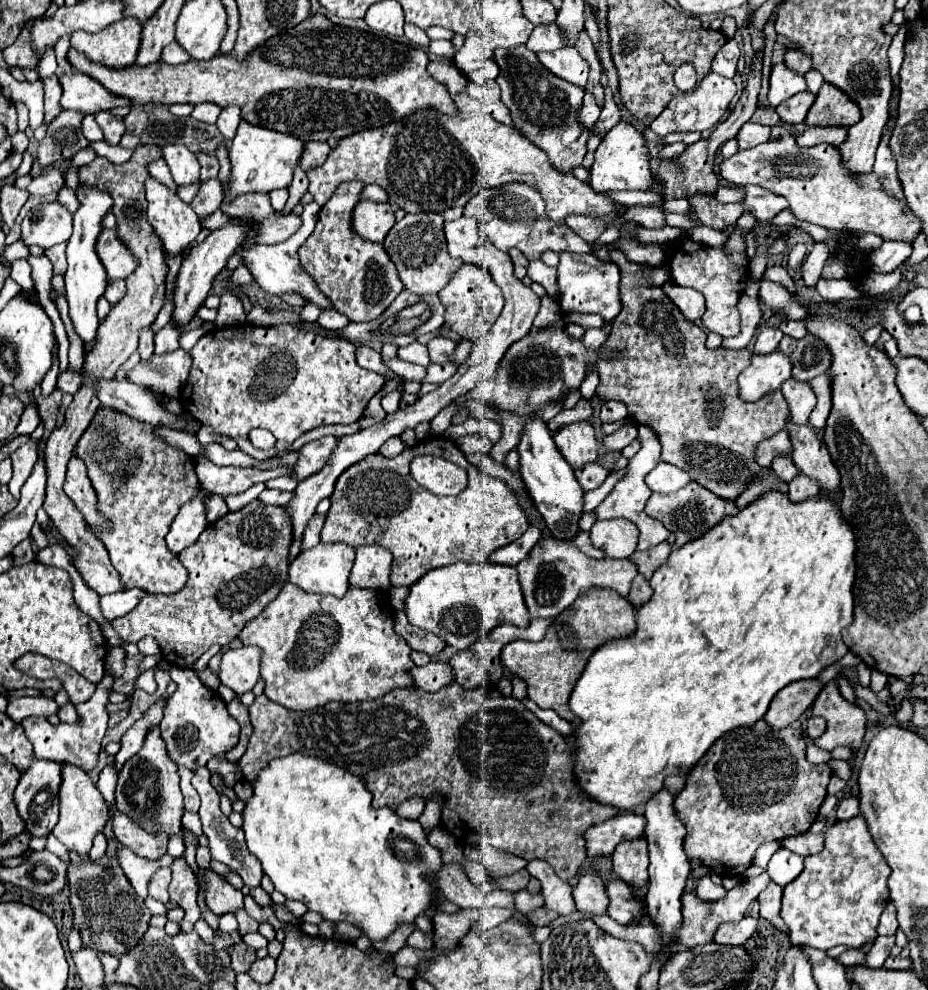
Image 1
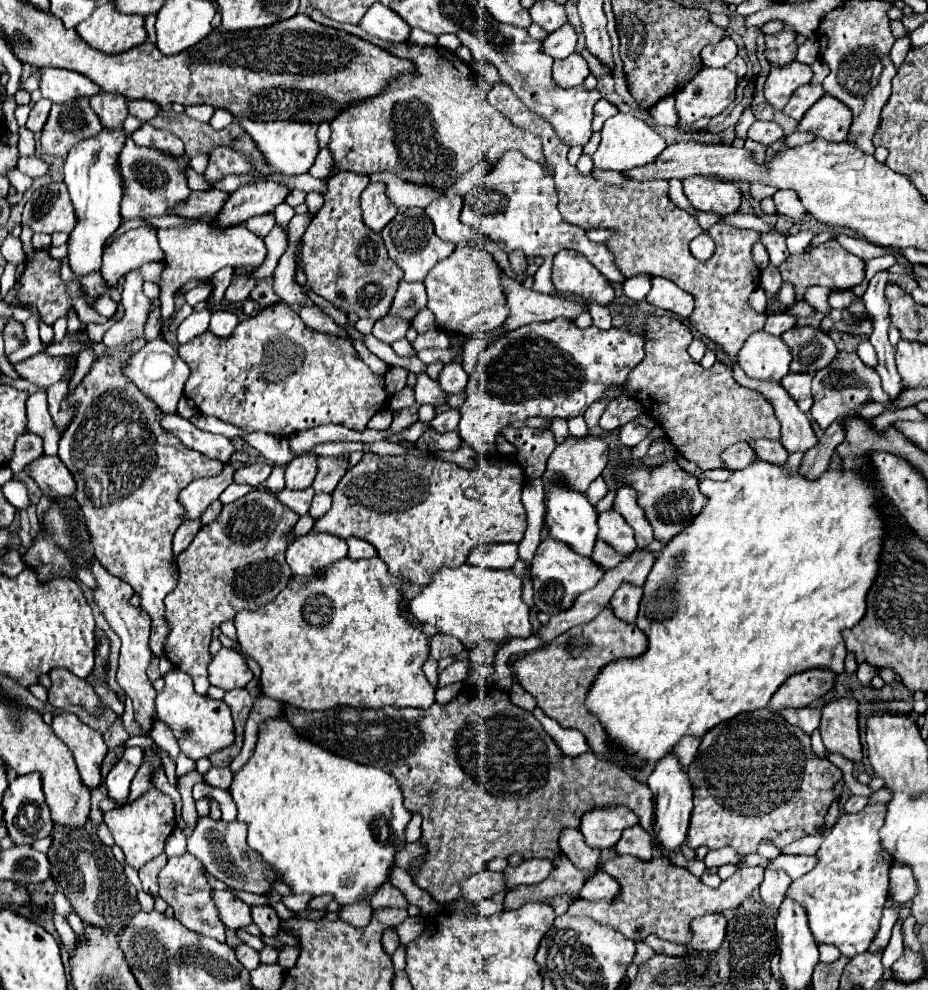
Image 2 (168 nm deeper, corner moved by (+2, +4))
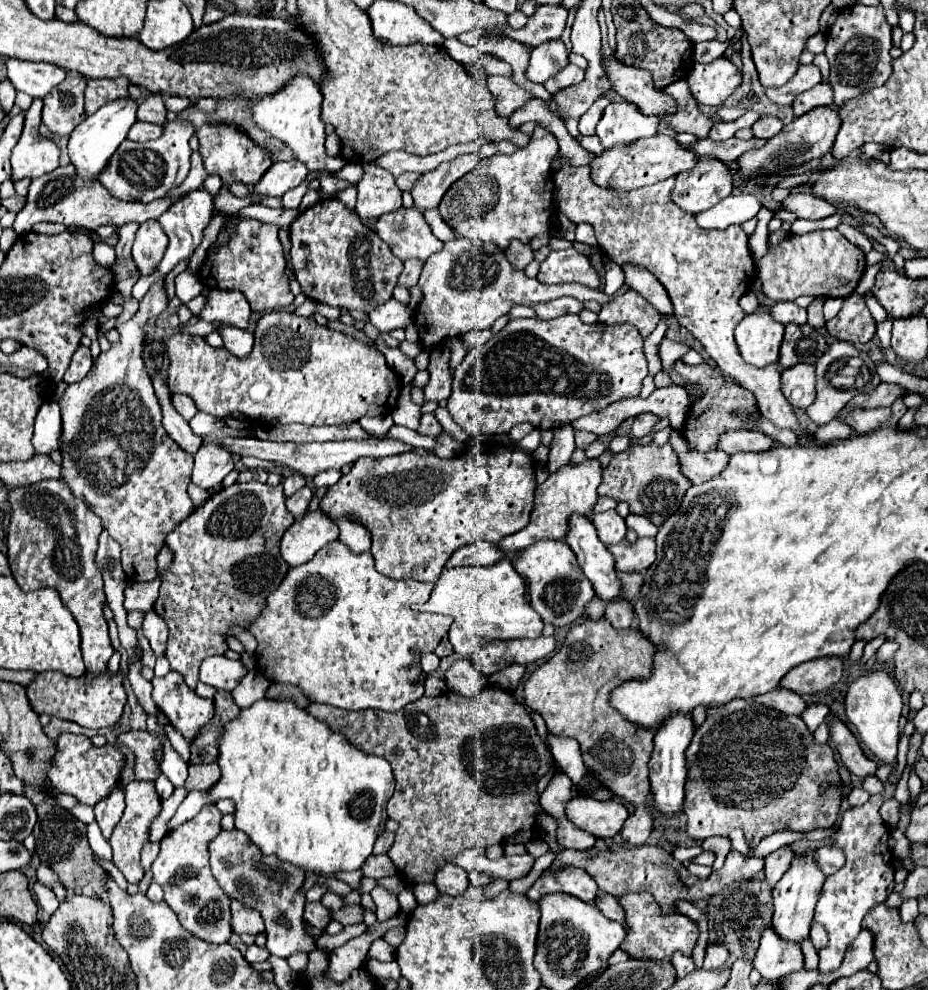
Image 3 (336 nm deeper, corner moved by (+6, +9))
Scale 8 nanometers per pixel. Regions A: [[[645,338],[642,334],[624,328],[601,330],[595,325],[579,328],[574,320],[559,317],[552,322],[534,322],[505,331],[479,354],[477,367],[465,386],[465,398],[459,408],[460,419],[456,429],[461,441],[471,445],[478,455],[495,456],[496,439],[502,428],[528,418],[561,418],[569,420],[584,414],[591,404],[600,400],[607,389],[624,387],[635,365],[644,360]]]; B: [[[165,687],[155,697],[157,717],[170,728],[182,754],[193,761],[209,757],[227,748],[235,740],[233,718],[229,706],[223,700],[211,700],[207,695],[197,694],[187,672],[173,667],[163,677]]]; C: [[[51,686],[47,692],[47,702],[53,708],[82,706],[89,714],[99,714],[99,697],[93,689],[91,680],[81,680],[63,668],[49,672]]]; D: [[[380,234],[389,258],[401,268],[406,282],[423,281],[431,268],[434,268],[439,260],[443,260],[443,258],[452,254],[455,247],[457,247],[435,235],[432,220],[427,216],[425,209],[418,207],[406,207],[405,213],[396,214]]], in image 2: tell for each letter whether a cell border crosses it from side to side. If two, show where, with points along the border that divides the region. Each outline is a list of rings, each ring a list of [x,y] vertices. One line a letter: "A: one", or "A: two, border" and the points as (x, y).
A: one
B: one
C: one
D: one

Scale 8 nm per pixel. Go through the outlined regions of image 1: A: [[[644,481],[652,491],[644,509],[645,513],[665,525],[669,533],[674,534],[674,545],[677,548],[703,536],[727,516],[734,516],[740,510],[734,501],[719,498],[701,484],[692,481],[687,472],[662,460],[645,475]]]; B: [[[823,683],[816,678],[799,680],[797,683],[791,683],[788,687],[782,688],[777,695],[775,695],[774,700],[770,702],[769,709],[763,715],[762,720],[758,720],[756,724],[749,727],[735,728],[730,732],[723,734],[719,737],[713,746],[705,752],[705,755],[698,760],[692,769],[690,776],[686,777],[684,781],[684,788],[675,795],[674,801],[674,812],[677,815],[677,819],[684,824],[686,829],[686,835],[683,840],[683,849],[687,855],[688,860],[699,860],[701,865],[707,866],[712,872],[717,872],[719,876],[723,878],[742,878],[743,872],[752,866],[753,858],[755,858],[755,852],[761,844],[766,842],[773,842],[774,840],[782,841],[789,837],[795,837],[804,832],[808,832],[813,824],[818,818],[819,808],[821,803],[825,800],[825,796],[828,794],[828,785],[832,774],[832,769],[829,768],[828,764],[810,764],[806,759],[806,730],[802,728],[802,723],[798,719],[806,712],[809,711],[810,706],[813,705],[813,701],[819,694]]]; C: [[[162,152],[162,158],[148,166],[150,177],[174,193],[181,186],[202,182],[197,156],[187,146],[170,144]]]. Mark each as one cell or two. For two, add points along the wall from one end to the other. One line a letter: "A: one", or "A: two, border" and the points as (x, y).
A: two, border (692, 481), (670, 492), (652, 493)
B: two, border (762, 720), (773, 729), (781, 729), (792, 721), (797, 721)
C: two, border (162, 156), (172, 179), (180, 186)

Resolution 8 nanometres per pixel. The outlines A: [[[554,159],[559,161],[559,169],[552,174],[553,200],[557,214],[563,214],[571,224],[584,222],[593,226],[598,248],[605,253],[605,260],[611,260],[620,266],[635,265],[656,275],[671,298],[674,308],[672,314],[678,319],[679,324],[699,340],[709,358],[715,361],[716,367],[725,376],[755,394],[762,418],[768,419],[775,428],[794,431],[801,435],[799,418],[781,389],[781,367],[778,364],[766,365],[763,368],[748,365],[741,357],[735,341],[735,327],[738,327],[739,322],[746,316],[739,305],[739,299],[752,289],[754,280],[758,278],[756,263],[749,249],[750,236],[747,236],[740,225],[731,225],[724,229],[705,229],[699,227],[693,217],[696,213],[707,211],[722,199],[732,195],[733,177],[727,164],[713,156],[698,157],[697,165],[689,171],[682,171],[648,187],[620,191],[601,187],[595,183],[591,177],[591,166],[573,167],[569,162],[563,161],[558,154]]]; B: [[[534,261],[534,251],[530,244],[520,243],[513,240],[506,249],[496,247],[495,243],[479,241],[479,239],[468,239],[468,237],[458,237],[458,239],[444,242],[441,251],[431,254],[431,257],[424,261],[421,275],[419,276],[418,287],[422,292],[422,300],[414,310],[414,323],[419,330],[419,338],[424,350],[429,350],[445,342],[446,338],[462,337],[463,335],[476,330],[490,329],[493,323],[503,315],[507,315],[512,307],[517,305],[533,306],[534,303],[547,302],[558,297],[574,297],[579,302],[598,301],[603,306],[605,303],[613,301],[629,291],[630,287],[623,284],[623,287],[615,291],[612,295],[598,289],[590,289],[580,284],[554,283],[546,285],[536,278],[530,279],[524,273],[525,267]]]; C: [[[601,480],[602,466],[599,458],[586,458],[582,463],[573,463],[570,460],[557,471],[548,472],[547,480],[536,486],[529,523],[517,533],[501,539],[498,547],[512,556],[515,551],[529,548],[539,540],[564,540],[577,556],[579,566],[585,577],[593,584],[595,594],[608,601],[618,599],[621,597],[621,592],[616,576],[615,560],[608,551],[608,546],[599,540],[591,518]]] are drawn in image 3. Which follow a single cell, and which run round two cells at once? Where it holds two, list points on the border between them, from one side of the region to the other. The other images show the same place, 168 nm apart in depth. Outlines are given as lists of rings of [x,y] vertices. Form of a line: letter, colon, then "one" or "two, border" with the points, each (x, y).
A: two, border (676, 176), (671, 191), (671, 198), (682, 210), (693, 215)
B: two, border (504, 250), (506, 258), (514, 266), (522, 270)
C: two, border (590, 517), (577, 511), (573, 512), (567, 518), (564, 539)

